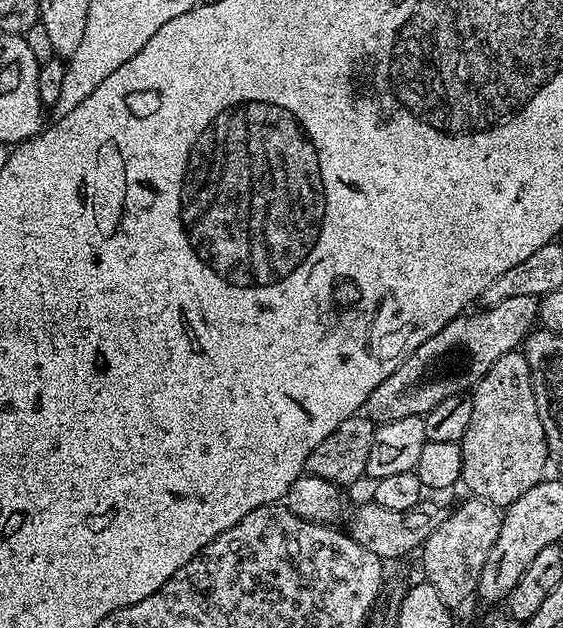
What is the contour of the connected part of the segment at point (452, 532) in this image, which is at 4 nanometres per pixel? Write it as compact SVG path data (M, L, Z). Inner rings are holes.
M472 496L466 499L462 506L446 513L443 524L427 536L419 551L424 581L429 582L431 588L439 592L443 604L451 608L463 605L469 597L472 599L476 595L483 564L487 564L487 556L491 548L495 548L495 540L499 540L503 517L502 511L490 502Z

